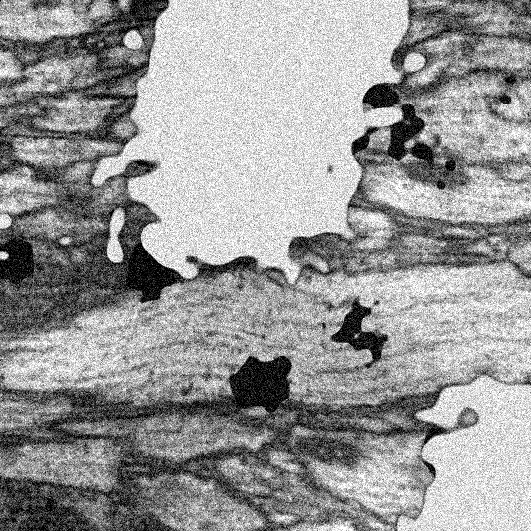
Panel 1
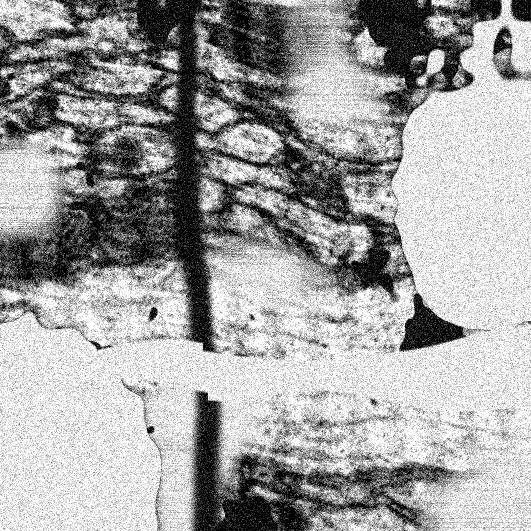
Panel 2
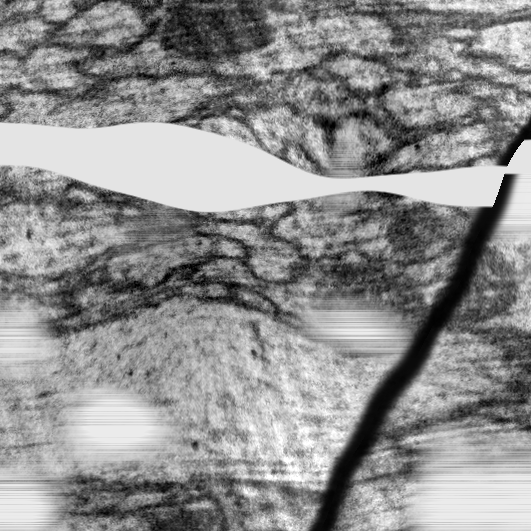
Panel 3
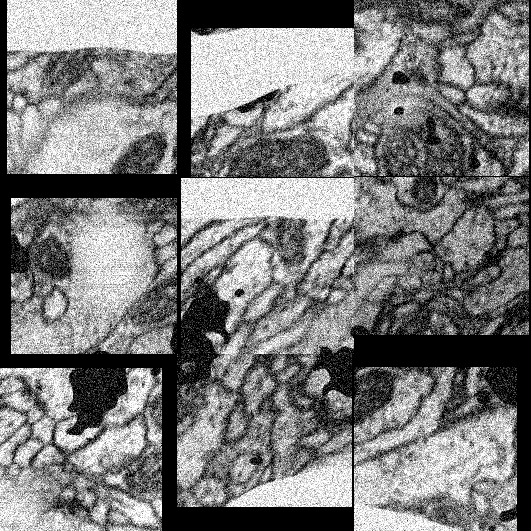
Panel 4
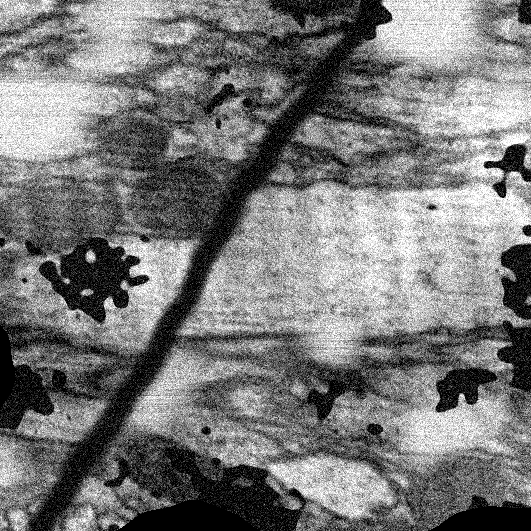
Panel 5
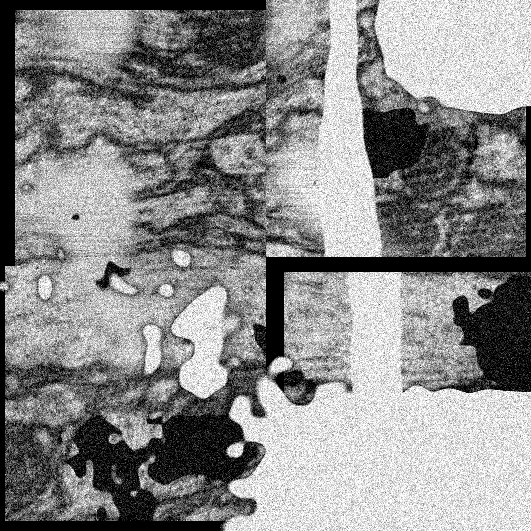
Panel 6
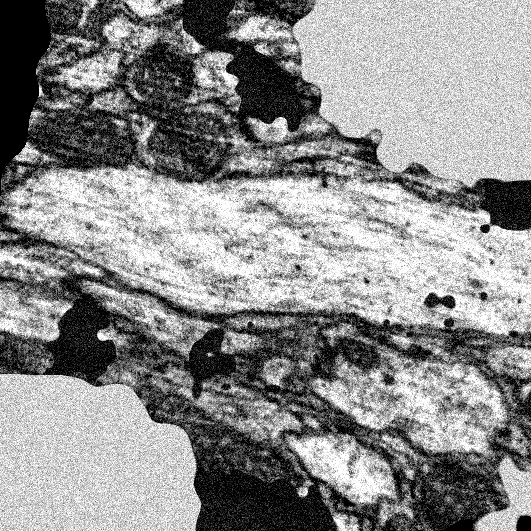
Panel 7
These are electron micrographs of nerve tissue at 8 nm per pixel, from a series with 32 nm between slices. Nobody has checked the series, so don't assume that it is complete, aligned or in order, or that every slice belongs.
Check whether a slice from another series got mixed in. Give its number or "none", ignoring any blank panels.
4

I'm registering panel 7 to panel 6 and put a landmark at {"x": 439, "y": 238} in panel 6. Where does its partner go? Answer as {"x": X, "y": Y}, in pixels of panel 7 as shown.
{"x": 147, "y": 147}

